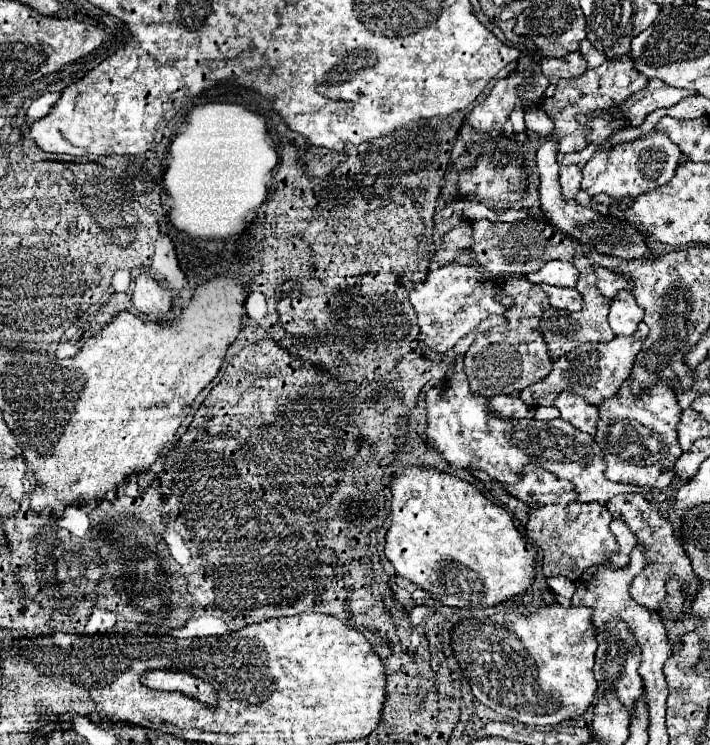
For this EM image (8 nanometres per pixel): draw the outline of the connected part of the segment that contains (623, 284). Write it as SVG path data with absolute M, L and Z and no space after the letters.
M594 266L594 272L596 272L596 286L598 286L600 294L606 298L614 298L614 294L618 290L630 290L632 288L632 284L626 278L622 278L620 274L616 274L612 270L606 270L602 266Z

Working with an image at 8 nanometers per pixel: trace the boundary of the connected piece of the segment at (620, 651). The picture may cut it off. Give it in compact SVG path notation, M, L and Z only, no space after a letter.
M616 620L608 622L606 628L596 634L596 640L598 640L598 652L596 652L596 664L594 664L594 678L598 682L598 688L600 688L602 696L606 696L606 694L618 696L622 706L628 710L628 714L634 716L636 700L644 694L644 684L638 674L640 648L638 648L630 628L624 622L616 622Z

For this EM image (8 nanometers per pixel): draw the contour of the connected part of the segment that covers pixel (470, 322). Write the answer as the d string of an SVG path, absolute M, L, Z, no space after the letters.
M448 264L448 266L438 266L436 270L430 270L426 280L412 286L410 288L410 302L416 310L418 316L418 326L420 332L424 336L424 342L430 350L444 354L448 352L458 340L462 340L464 336L468 336L490 312L488 308L492 308L494 302L494 278L490 278L490 274L486 274L484 270L476 268L476 266L466 266L466 264Z

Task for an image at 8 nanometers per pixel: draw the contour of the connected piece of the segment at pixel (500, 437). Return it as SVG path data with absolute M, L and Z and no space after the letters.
M462 356L456 358L456 368L452 378L440 380L426 394L426 444L438 450L444 460L454 468L484 470L490 478L502 484L516 484L520 472L526 464L538 464L544 470L572 482L576 498L580 502L600 502L606 504L612 496L622 492L646 494L650 488L636 488L628 484L610 482L604 478L606 462L598 450L598 444L590 434L580 432L570 426L570 422L556 418L548 422L540 420L504 420L490 416L484 396L474 396L468 388L468 378L464 374Z

